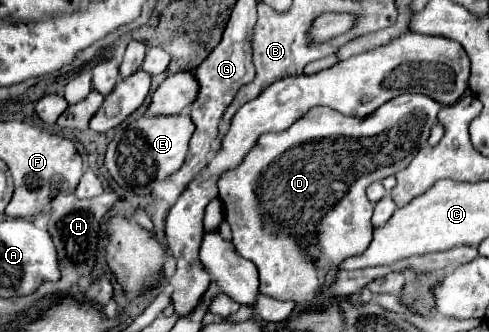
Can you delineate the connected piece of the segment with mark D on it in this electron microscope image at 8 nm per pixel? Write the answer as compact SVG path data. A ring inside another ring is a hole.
M406 94L406 96L396 96L394 100L388 100L386 104L382 104L376 112L372 112L370 116L366 118L350 118L350 116L342 116L340 112L332 110L332 108L324 108L324 106L318 106L318 108L312 108L302 120L298 120L296 124L292 124L288 130L284 132L268 132L268 134L262 134L256 142L256 146L248 152L246 160L230 170L230 172L224 172L218 180L218 188L220 188L220 200L224 202L224 216L226 216L226 222L230 224L232 228L232 244L236 246L236 252L242 256L242 258L248 258L256 264L258 268L258 274L260 274L260 292L264 296L270 296L274 300L292 300L298 308L302 310L312 310L312 308L320 308L324 302L328 302L332 298L330 294L330 286L336 282L336 276L338 276L338 268L340 264L350 258L350 256L358 256L362 254L368 244L372 242L372 224L370 224L370 218L372 218L372 202L366 198L366 188L376 182L378 178L386 178L390 174L396 174L398 170L406 168L406 164L410 164L410 160L416 156L416 152L420 148L426 146L426 140L428 140L428 134L430 134L430 128L436 124L436 114L442 106L428 98L428 96L422 96L422 94Z

